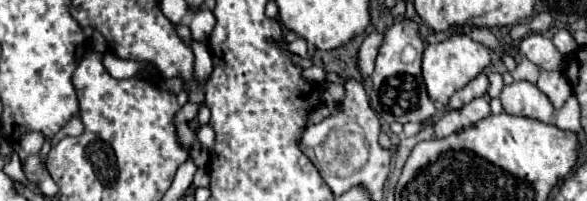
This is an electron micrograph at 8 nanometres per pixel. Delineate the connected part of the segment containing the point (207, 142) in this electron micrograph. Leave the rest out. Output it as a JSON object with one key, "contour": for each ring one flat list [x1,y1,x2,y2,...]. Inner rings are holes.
{"contour":[[199,126,197,136,199,136,199,142,201,142,203,150,207,150,211,154,213,152,213,144,215,144,215,132,213,132,213,128,211,126]]}

